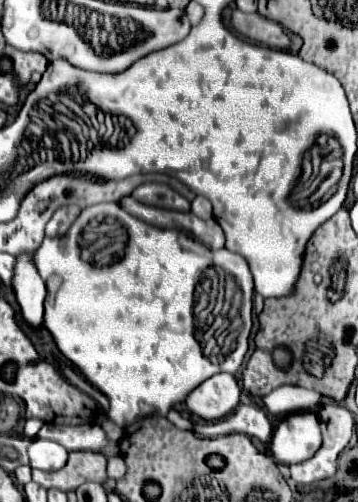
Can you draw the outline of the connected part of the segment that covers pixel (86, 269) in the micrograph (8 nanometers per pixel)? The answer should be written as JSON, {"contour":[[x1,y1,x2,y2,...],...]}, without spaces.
{"contour":[[106,202,106,204,94,204,90,208,84,208,82,214,78,216,78,220,72,224,72,228,68,230,66,236,62,238,44,238,44,242,40,244,40,248,34,252,34,266,38,270,38,274,42,276,42,280,46,280,46,288,48,288,48,296,44,302,44,326,50,330,50,334,54,336,56,346,60,348,60,352,74,364,78,366,78,370,86,376,86,380,96,386,98,390,102,390,108,398,110,398,110,410,108,410,108,418,112,418,112,422,116,422,118,426,126,428,130,424,134,424,140,418,152,416,152,414,160,414,166,416,168,410,174,404,184,402,186,394,196,388,200,382,204,382,206,378,218,374,218,372,230,372,230,374,238,374,244,356,248,352,248,336,250,336,250,328,252,328,252,294,254,294,254,282,252,282,252,274,248,270,248,266,238,266,238,260,232,260,232,274,238,276,240,274,240,290,242,290,242,332,238,336,238,346,234,350,234,356,230,356,230,360,224,360,224,364,210,364,210,360,202,360,202,350,200,350,200,342,194,338,194,320,190,320,190,304,194,304,194,290,196,284,200,282,200,274,204,272,204,268,214,264,214,250,206,248,204,244,196,242,192,236,186,236,180,230,162,230,156,228,152,224,146,224,134,216,130,216,128,212,124,212,118,204,114,202]]}

